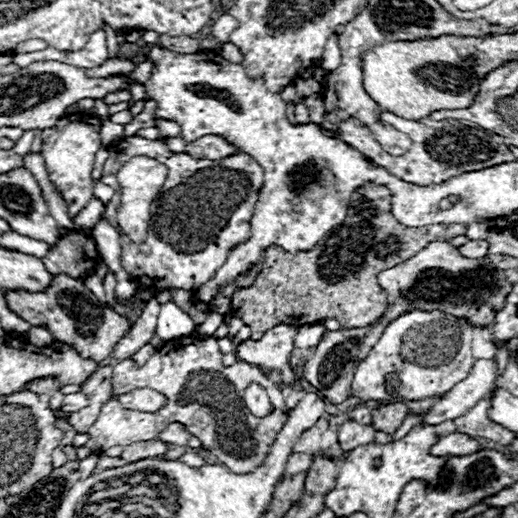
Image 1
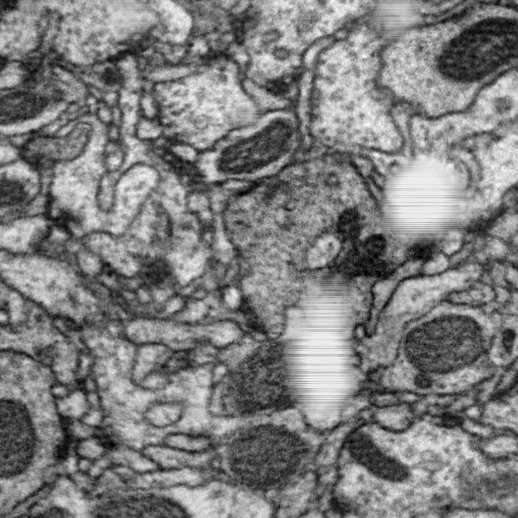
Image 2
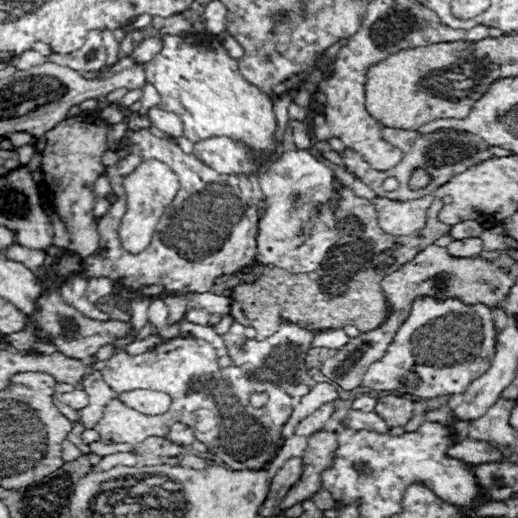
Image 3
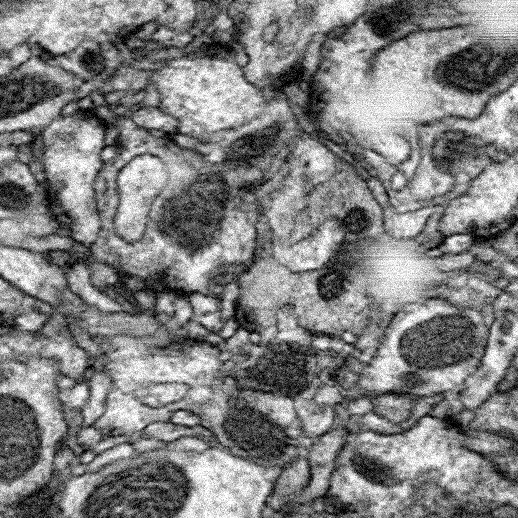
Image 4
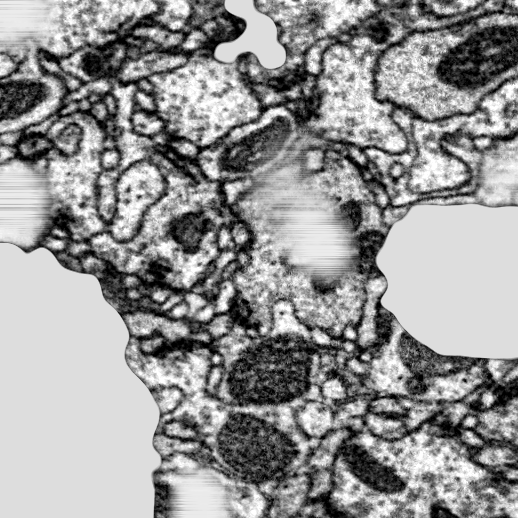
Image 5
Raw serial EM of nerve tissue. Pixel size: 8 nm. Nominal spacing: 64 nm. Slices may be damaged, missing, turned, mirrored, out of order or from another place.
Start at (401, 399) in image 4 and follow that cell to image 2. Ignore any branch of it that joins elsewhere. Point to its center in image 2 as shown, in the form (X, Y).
(380, 399)

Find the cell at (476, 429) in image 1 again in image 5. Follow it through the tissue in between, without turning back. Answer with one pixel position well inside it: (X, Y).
(506, 422)

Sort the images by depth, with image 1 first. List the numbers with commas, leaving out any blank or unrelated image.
1, 3, 4, 5, 2

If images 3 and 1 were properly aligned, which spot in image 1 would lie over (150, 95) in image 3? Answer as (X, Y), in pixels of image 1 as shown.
(151, 103)

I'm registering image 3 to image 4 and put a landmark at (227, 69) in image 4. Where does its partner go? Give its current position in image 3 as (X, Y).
(221, 62)

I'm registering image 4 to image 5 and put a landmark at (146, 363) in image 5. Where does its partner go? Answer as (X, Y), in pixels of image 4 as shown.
(153, 362)

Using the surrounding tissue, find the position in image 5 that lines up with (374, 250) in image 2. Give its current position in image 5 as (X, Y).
(370, 246)

